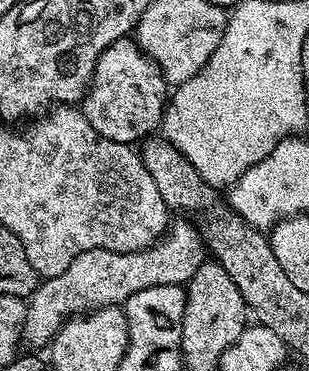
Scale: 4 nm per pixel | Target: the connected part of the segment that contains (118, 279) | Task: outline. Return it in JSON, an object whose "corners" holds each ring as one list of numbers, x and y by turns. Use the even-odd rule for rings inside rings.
{"corners":[[182,217,175,218,164,238,143,251,116,253,108,249,88,249,77,255,72,265,64,269,64,273,51,279,43,278,26,303,22,343,30,346,27,347,30,349,45,348,67,319,81,317,101,307,125,305,132,293,140,293,140,289,152,289,152,285,189,283,196,269,200,269,200,265,208,259,202,232,190,223,193,222]]}

